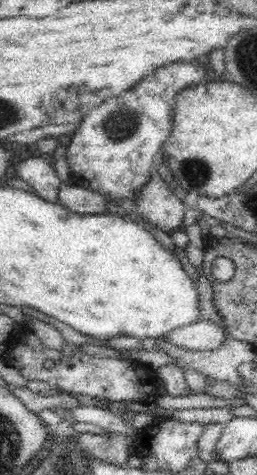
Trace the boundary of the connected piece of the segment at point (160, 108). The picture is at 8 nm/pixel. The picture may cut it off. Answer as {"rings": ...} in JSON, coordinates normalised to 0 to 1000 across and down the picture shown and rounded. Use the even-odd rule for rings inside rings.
{"rings":[[[665,137],[626,141],[580,166],[549,171],[521,185],[498,187],[459,202],[416,206],[393,219],[346,229],[339,242],[300,261],[300,272],[257,295],[253,333],[272,362],[272,381],[354,402],[416,411],[416,415],[502,421],[514,436],[537,421],[545,402],[595,373],[588,358],[603,343],[603,326],[630,316],[630,305],[669,278],[685,200],[763,173],[790,173],[821,160],[813,145],[774,137]]]}

